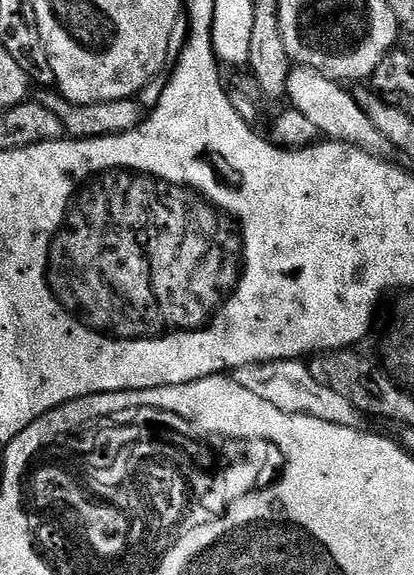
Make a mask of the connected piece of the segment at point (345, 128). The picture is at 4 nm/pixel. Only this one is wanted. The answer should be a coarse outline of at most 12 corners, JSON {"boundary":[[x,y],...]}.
{"boundary":[[295,66],[286,99],[320,137],[392,151],[340,81]]}

